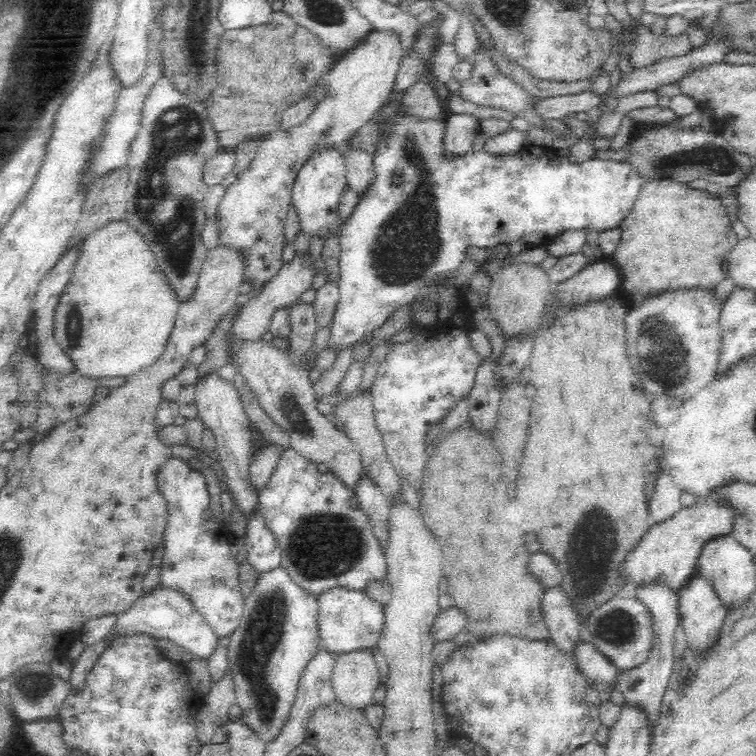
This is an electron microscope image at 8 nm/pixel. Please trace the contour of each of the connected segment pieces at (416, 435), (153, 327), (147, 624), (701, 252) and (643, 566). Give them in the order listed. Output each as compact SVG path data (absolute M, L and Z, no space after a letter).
M445 270L444 273L437 274L436 277L432 277L425 287L428 287L428 296L420 302L420 304L416 304L416 300L423 295L420 294L412 303L408 306L410 307L411 312L411 323L408 328L412 331L412 338L410 340L406 340L406 342L394 342L388 343L386 342L386 356L384 356L383 364L378 368L377 376L375 381L372 384L372 388L370 390L369 395L370 399L372 399L372 420L374 425L376 425L376 430L380 432L380 438L382 439L382 447L384 447L384 456L388 459L388 462L392 464L396 474L402 478L402 480L406 480L410 486L413 486L417 492L421 490L421 484L424 478L425 468L428 466L429 457L426 456L425 450L426 447L426 438L428 438L428 432L430 432L430 428L434 428L434 426L438 426L440 424L440 420L448 414L460 401L466 401L466 397L470 394L473 389L474 383L476 381L477 372L479 371L480 366L483 364L480 355L476 352L476 348L472 346L470 340L470 332L472 330L476 330L477 334L479 334L478 329L473 324L473 320L471 319L472 309L468 306L468 302L466 302L465 293L466 288L452 286L450 282L448 282L448 276L454 272L454 270Z
M126 218L110 220L89 234L77 250L70 280L64 289L55 313L55 339L76 361L80 373L96 380L101 377L128 377L152 364L164 348L181 304L171 280L156 261L152 245L148 244L143 233L132 228Z
M162 587L156 588L149 595L144 595L136 599L128 610L114 615L114 624L110 632L101 638L98 642L94 642L92 646L86 646L76 658L69 682L72 685L78 685L85 680L86 674L92 665L98 660L98 657L116 640L127 636L148 635L155 638L166 638L172 640L178 646L184 648L190 655L208 660L215 654L216 649L220 646L219 637L214 628L208 621L202 618L199 612L194 610L192 603L178 591L164 591Z
M668 179L645 182L632 210L618 226L621 238L616 251L608 257L608 261L617 269L619 290L629 292L638 303L662 296L666 290L678 292L692 288L710 292L720 284L724 280L724 270L720 268L722 258L728 256L728 252L738 243L722 206L721 200L711 198L706 190L694 189Z
M714 496L711 500L700 500L689 508L683 508L681 512L660 524L652 524L635 551L628 555L626 564L628 581L633 584L640 580L661 580L670 588L682 587L692 577L698 575L699 558L704 547L711 540L732 535L735 524L739 522L737 518L741 515L742 513L725 496Z

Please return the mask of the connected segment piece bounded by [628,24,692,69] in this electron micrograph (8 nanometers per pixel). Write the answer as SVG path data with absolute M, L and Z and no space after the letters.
M640 24L637 28L637 39L633 49L628 54L628 66L633 69L644 68L658 60L660 56L680 56L691 51L691 42L686 32L672 39L664 35L659 39Z

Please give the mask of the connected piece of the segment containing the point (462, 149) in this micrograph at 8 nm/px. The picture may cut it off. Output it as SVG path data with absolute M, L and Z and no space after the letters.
M452 114L445 117L444 132L442 132L442 157L446 161L464 156L471 150L472 140L479 131L476 119L463 114Z

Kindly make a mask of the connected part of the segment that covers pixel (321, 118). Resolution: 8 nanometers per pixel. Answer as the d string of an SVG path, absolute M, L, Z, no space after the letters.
M374 30L364 43L339 56L332 68L321 75L320 81L326 81L329 86L328 94L300 124L274 128L256 140L256 154L252 156L248 168L236 173L234 182L225 187L215 214L218 228L217 248L233 252L233 255L241 260L241 283L250 284L254 290L253 288L266 286L279 276L280 270L285 266L282 254L287 218L291 210L291 190L299 170L312 158L312 155L319 154L320 151L337 150L344 153L345 141L352 136L352 132L356 132L356 128L360 128L366 120L370 120L370 116L393 94L402 59L399 37L392 32Z

